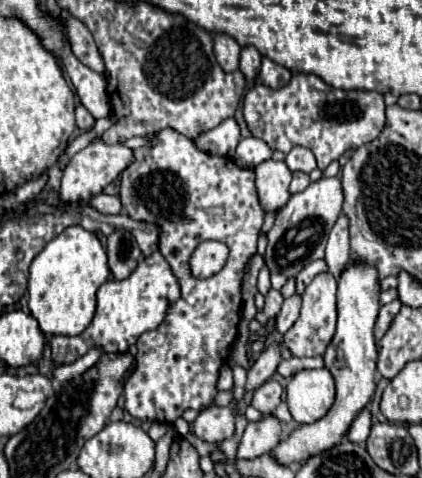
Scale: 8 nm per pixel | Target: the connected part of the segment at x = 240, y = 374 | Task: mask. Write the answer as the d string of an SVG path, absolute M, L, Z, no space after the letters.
M234 365L234 405L242 399L244 395L244 383L246 383L246 369L240 367L240 365Z

